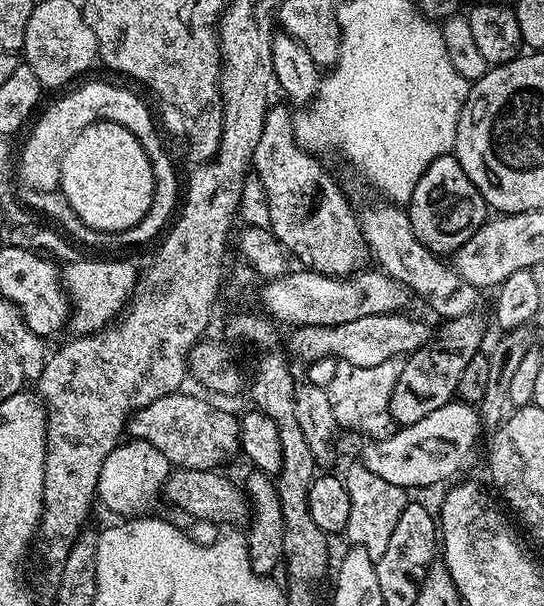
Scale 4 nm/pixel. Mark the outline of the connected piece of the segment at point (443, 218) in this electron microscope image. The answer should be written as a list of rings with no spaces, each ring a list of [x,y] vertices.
[[[443,154],[418,180],[414,196],[406,203],[414,236],[437,256],[451,256],[462,244],[466,244],[486,221],[486,203],[478,188],[466,176],[462,164],[452,154]]]

